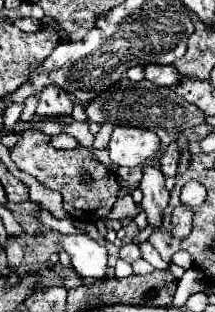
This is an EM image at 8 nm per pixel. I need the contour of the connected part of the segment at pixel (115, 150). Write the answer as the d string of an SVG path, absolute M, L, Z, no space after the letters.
M120 126L112 132L110 138L110 158L116 166L140 166L146 158L150 158L158 150L158 136L154 132L146 132L144 128Z

